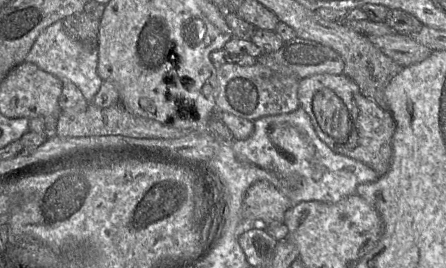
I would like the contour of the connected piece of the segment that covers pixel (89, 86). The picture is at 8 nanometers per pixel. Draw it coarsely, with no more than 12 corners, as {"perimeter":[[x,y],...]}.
{"perimeter":[[40,33],[25,61],[71,81],[89,103],[103,82],[98,48],[66,33]]}

